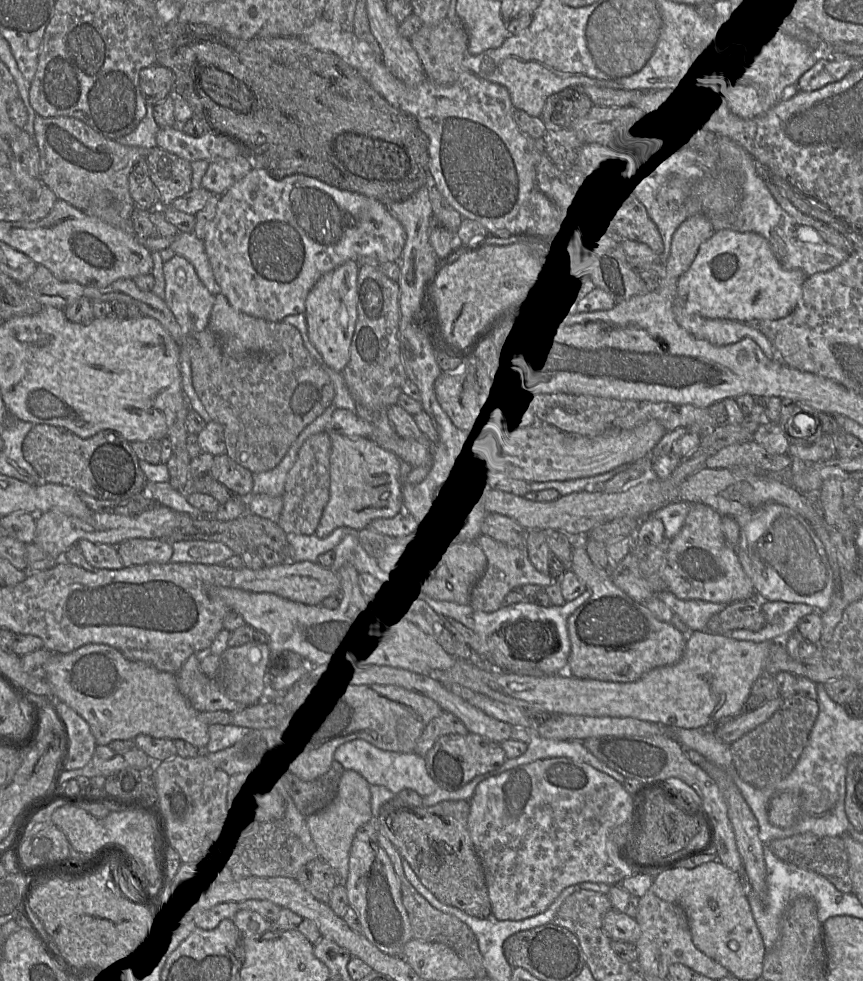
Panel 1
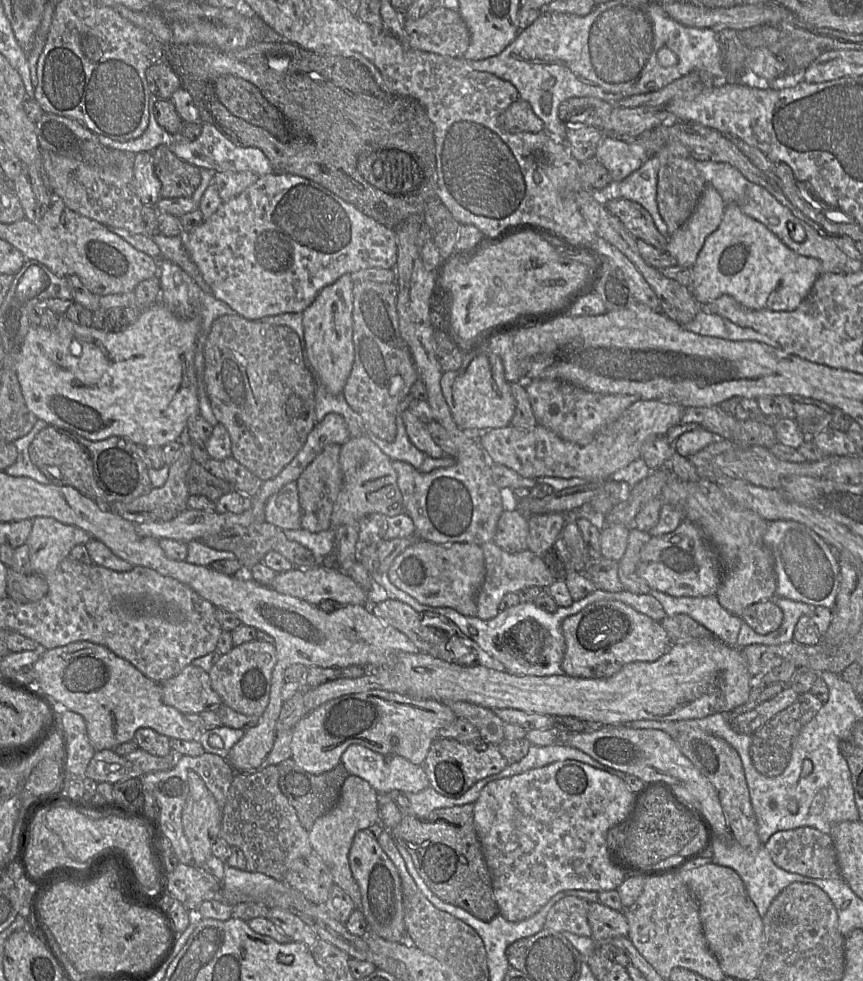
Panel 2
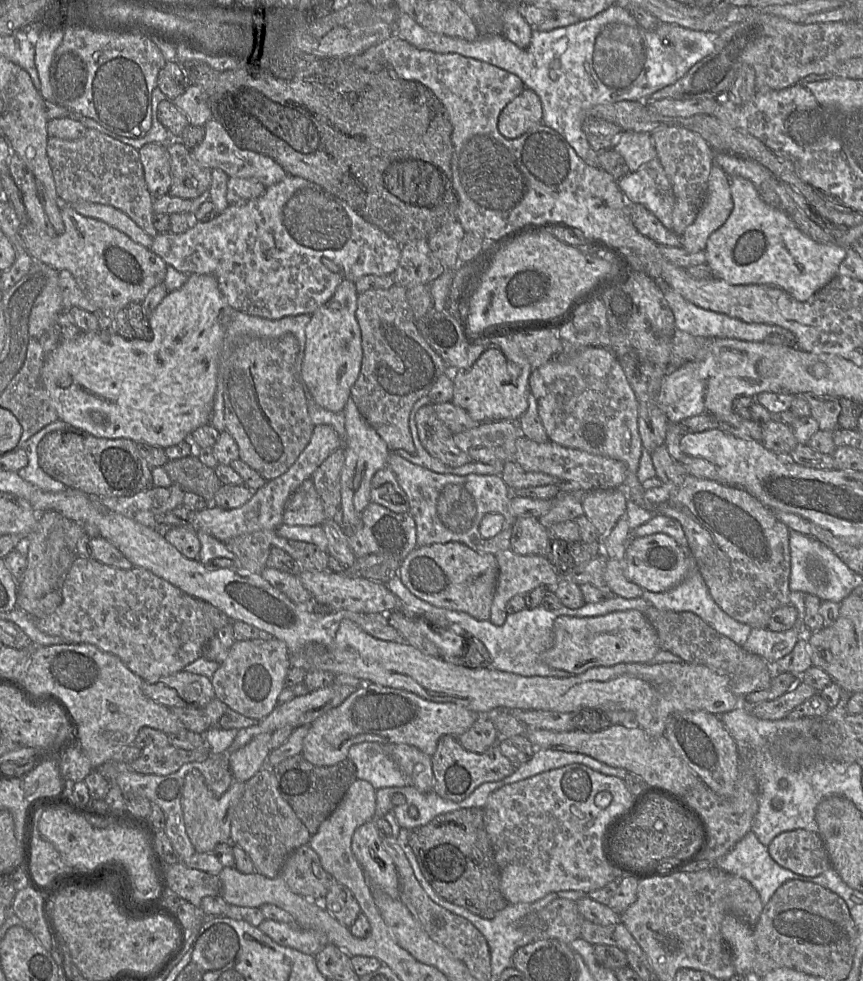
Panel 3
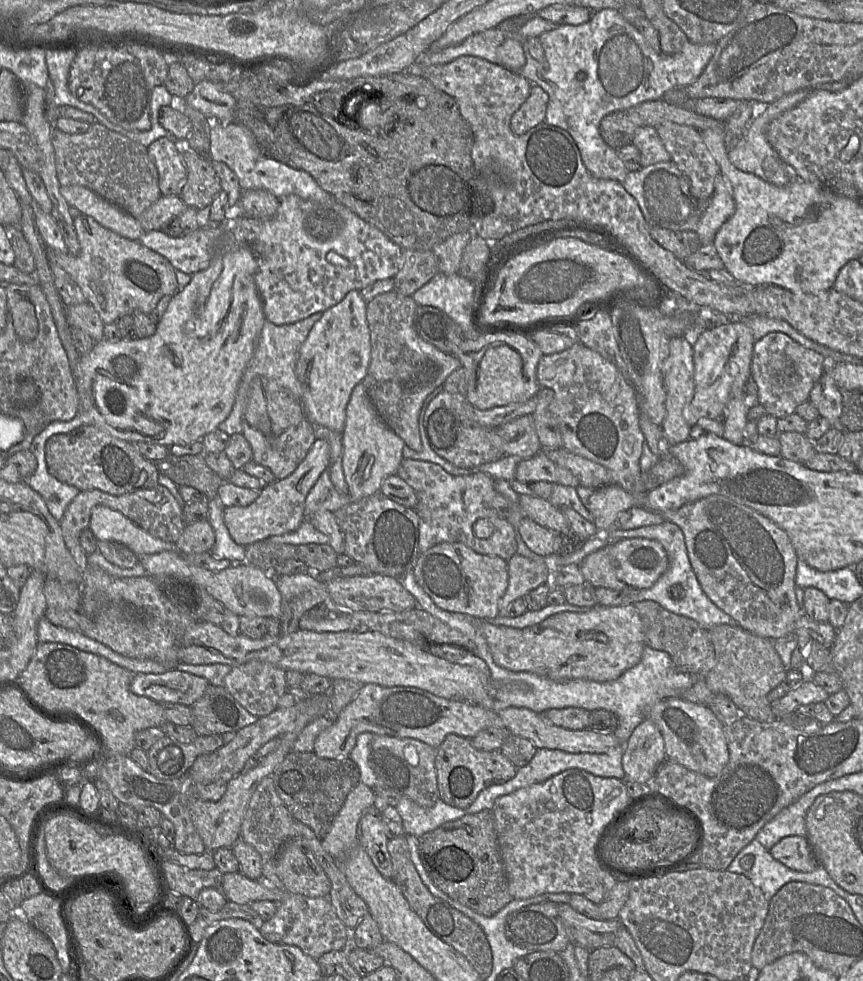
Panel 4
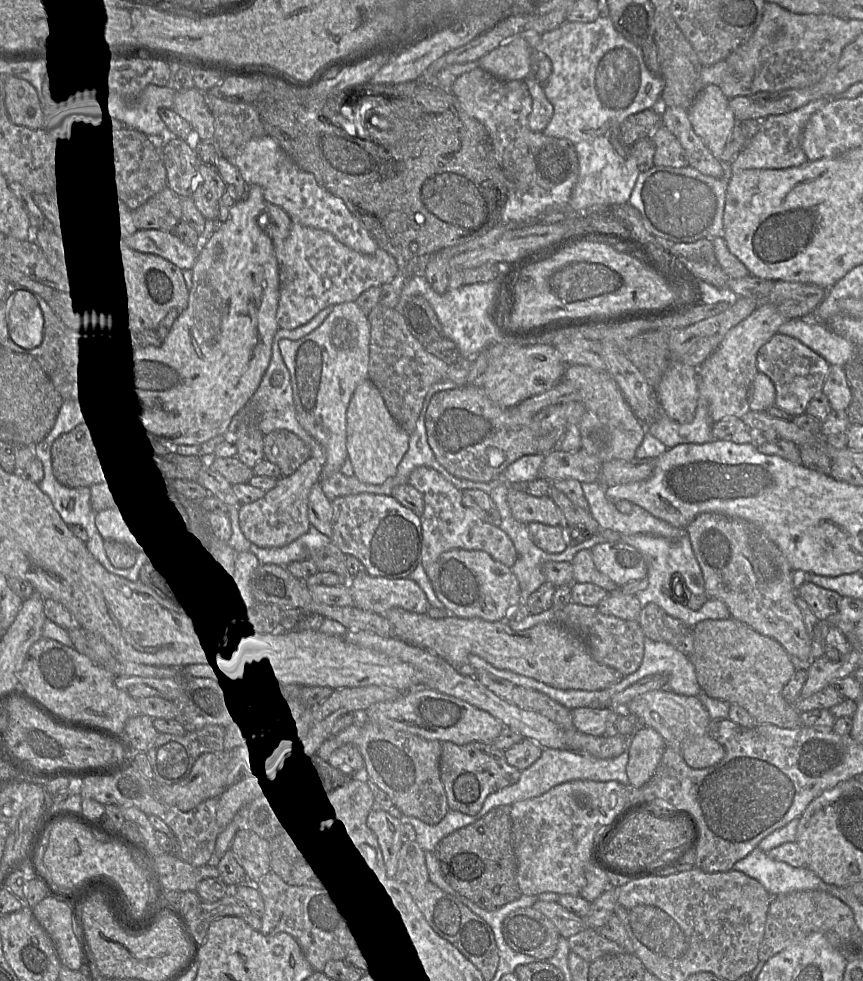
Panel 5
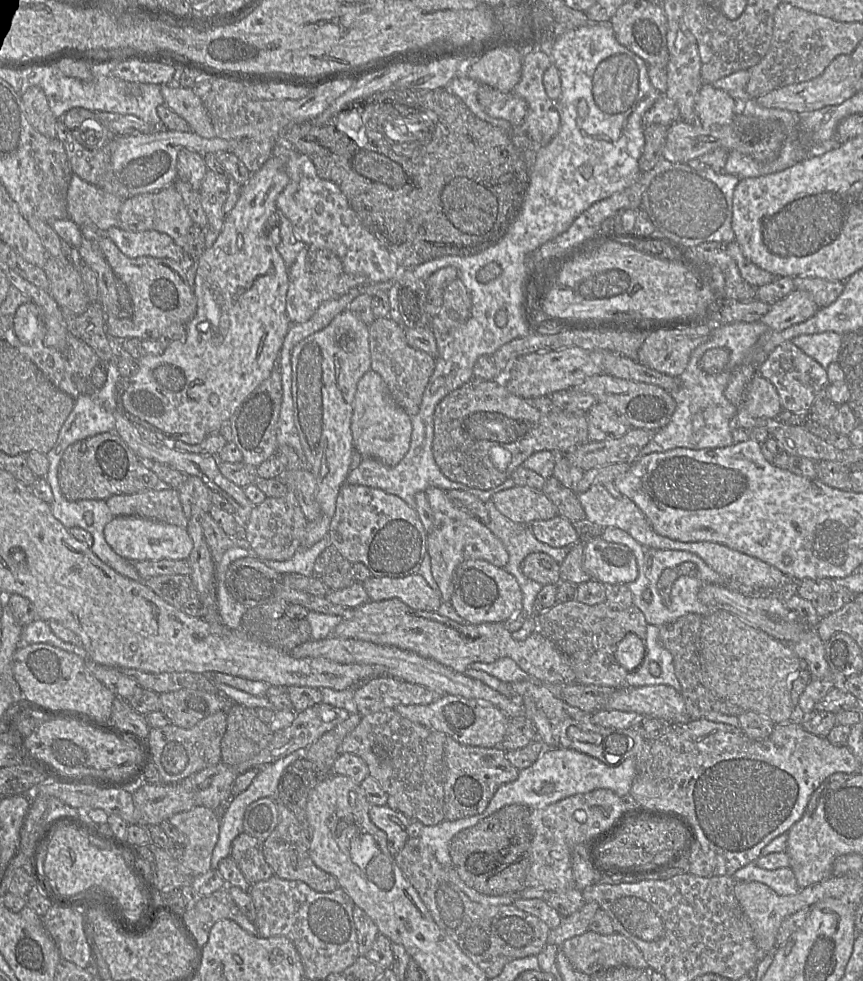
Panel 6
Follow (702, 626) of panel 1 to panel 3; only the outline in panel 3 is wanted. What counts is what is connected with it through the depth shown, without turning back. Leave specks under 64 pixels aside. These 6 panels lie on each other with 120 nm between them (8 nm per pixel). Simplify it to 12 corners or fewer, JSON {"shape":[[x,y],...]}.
{"shape":[[693,557],[682,582],[642,598],[662,611],[693,612],[744,645],[752,629],[710,595]]}

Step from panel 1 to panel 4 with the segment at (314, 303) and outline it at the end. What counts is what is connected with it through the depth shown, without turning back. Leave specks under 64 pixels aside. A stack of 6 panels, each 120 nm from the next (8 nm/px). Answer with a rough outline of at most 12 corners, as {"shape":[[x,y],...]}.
{"shape":[[366,304],[325,310],[296,362],[308,421],[340,434],[370,364]]}

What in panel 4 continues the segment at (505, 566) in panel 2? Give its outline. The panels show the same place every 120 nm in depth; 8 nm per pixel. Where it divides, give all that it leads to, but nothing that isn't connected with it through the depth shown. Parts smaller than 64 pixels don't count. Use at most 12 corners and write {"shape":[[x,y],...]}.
{"shape":[[516,553],[507,561],[508,586],[498,616],[541,584],[552,583],[544,562]]}

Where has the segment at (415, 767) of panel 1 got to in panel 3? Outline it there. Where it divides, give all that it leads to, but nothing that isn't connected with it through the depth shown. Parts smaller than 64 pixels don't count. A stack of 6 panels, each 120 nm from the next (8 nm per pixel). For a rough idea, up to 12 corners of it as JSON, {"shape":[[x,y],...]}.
{"shape":[[378,742],[348,750],[358,779],[375,790],[409,785]]}

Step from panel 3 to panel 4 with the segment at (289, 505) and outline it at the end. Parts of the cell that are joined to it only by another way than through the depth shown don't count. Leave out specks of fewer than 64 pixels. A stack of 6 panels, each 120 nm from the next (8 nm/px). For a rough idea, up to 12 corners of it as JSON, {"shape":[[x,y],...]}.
{"shape":[[329,468],[305,499],[305,519],[319,510],[336,510],[354,502],[339,493]]}

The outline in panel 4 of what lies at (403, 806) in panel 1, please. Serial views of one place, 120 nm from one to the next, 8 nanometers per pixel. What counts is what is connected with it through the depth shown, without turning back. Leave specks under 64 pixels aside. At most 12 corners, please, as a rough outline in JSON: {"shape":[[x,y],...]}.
{"shape":[[491,810],[418,837],[451,899],[485,917],[513,900]]}

